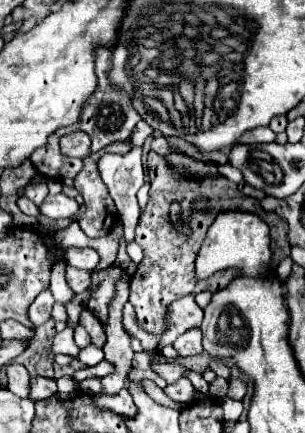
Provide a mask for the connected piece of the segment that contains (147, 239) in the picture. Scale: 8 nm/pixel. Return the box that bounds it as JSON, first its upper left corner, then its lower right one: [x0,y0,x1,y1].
[129,152,289,334]

